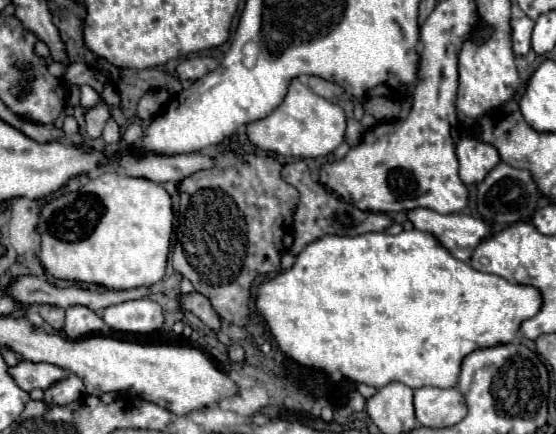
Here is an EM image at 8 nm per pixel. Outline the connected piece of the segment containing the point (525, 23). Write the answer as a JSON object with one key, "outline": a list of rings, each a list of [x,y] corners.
{"outline":[[[529,17],[511,19],[511,47],[515,55],[525,55],[531,49],[531,31],[533,21]]]}

